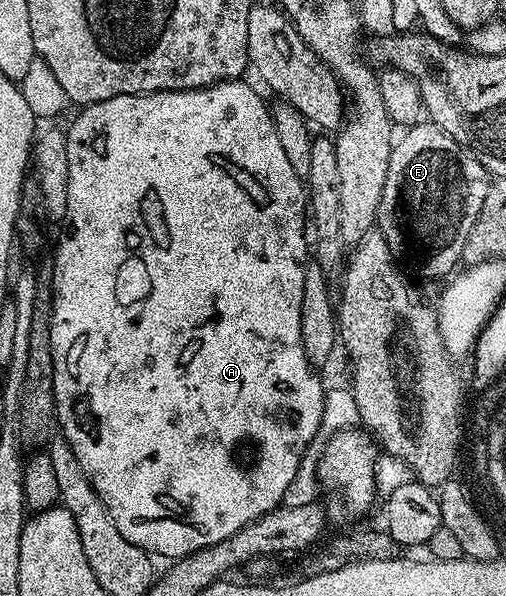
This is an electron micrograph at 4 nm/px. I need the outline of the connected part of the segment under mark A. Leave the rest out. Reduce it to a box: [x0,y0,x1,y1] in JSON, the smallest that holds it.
[51,80,326,560]

